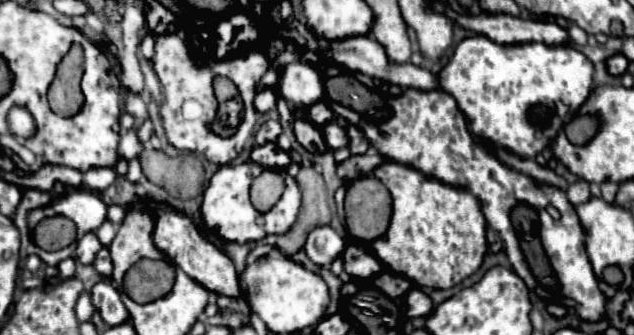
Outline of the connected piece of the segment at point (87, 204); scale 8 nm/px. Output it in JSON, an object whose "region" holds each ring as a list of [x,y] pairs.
{"region":[[[75,189],[65,197],[59,199],[59,203],[51,203],[43,209],[35,209],[29,213],[29,227],[35,227],[43,217],[61,215],[75,223],[79,237],[83,237],[89,231],[95,231],[105,219],[107,219],[107,205],[96,192]]]}

